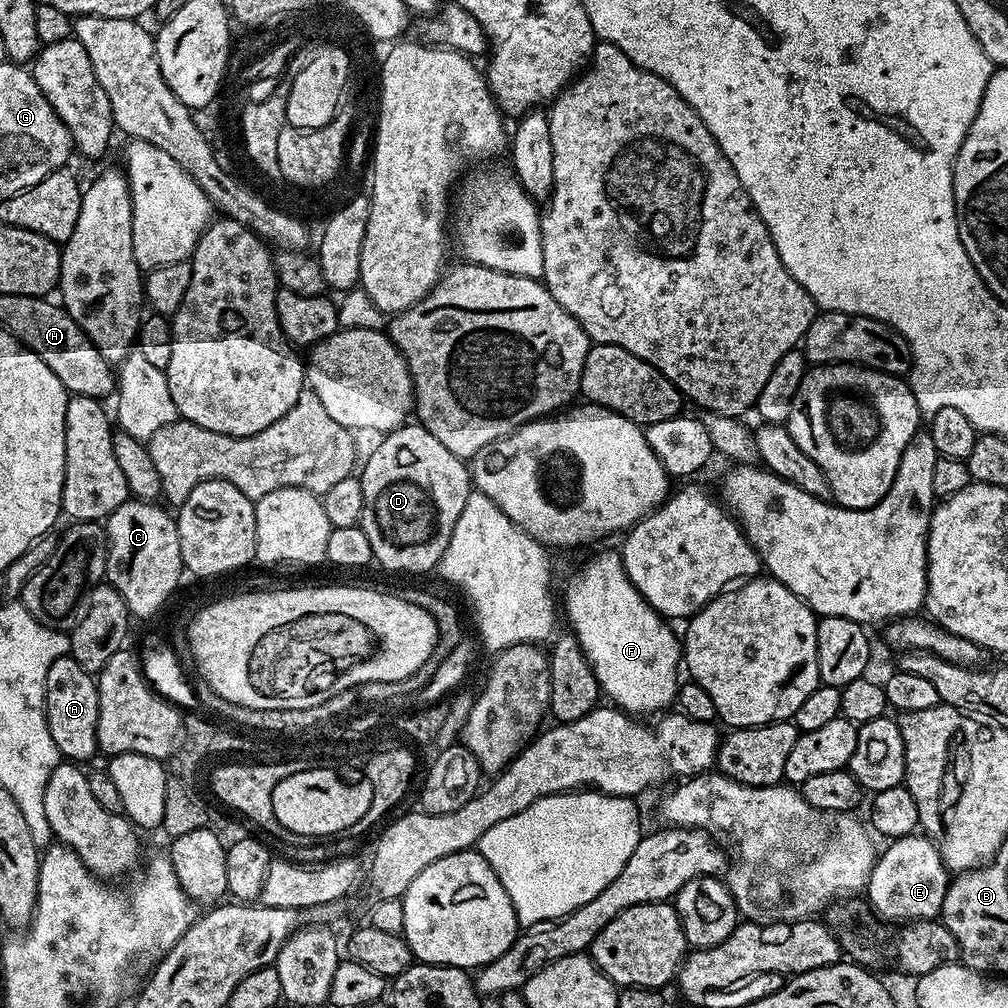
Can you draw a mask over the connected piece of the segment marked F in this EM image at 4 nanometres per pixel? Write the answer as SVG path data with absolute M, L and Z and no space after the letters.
M619 551L600 552L592 556L572 576L568 589L564 592L562 612L568 615L571 635L576 637L580 648L594 670L594 678L600 683L601 693L608 696L613 705L621 712L637 718L648 718L651 712L663 713L673 707L678 696L676 671L682 668L682 644L672 633L673 625L665 617L648 605L646 598L630 582L624 569L624 562Z

